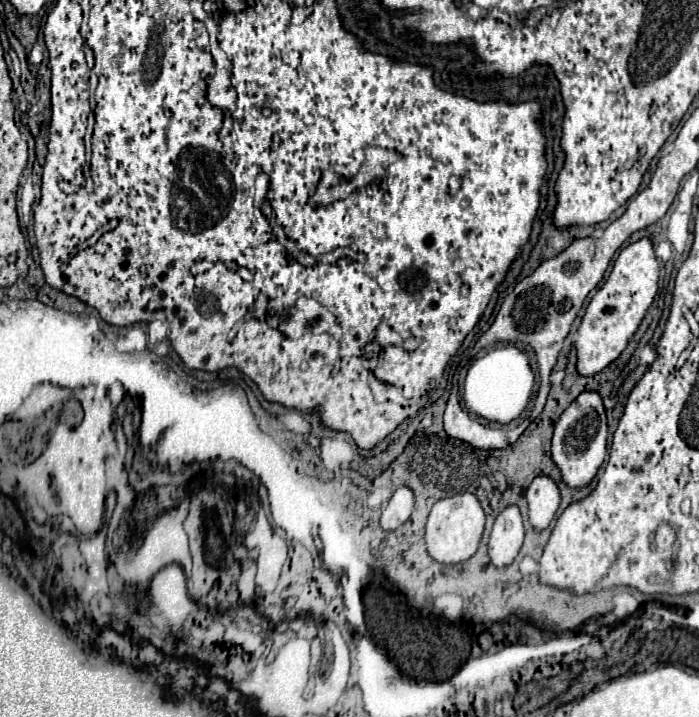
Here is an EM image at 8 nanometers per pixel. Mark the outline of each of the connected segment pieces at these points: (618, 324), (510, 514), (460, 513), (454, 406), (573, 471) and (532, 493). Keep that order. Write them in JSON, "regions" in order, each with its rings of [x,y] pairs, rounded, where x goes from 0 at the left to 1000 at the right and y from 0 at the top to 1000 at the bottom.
{"regions":[[[[918,331],[916,336],[901,339],[887,350],[870,389],[844,417],[838,437],[833,442],[833,453],[827,459],[824,487],[827,487],[827,517],[833,523],[858,520],[864,512],[870,512],[873,503],[878,503],[896,487],[898,473],[913,459],[941,406],[941,381],[944,370],[938,364],[930,333]]],[[[727,704],[707,727],[698,774],[710,791],[724,791],[735,782],[750,755],[750,732],[741,704]]],[[[655,688],[647,693],[627,696],[609,729],[609,763],[615,777],[635,788],[670,782],[684,766],[692,741],[692,724],[695,724],[692,710],[687,707],[687,699],[681,696],[678,688]]],[[[655,545],[644,548],[638,573],[635,573],[635,598],[644,609],[672,618],[684,626],[721,626],[730,621],[721,598],[690,593],[675,584],[667,573],[661,573],[655,559]]],[[[856,545],[830,548],[801,579],[798,590],[793,593],[790,609],[790,640],[801,651],[804,665],[815,679],[833,679],[847,671],[847,665],[864,646],[867,612],[870,612],[870,587],[858,548]]],[[[770,662],[753,682],[753,696],[761,735],[781,738],[801,704],[801,685],[793,668],[787,668],[784,662]]]]}

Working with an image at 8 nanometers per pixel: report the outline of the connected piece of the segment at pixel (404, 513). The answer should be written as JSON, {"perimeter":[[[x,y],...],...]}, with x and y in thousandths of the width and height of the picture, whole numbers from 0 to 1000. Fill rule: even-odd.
{"perimeter":[[[569,679],[564,685],[564,690],[558,693],[555,704],[546,713],[546,721],[544,721],[546,738],[552,738],[552,741],[569,738],[572,732],[578,732],[584,727],[589,710],[592,710],[592,688],[589,688],[589,682],[587,679]]]}

